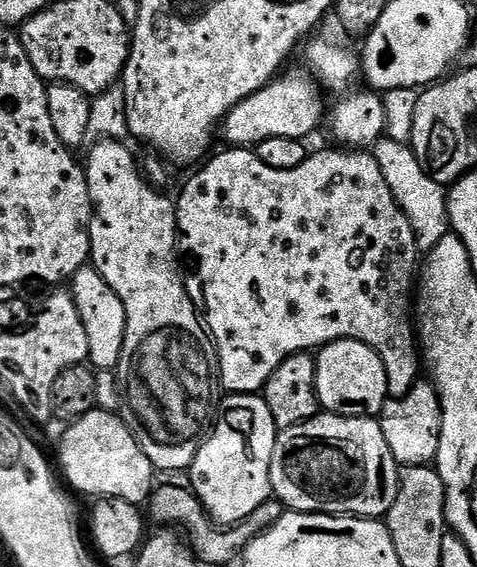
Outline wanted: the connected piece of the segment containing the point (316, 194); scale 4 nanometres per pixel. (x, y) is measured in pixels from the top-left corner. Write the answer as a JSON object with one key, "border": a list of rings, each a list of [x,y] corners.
{"border":[[[227,148],[224,154],[216,158],[208,157],[194,171],[196,174],[184,184],[183,191],[177,197],[175,219],[179,225],[178,237],[182,249],[184,246],[195,261],[195,279],[189,282],[189,293],[192,302],[201,308],[201,321],[211,336],[213,354],[217,359],[217,378],[223,381],[224,391],[232,394],[259,394],[269,376],[273,376],[273,372],[277,372],[277,368],[281,368],[289,356],[318,351],[342,338],[360,342],[377,352],[381,364],[385,364],[388,399],[405,396],[420,381],[421,354],[417,349],[417,326],[413,321],[413,287],[417,282],[417,263],[421,251],[415,242],[415,233],[393,192],[389,192],[389,184],[385,184],[385,176],[381,176],[381,164],[377,164],[374,153],[359,148],[335,149],[339,150],[308,153],[305,161],[297,164],[297,168],[278,170],[269,168],[269,164],[261,164],[261,160],[250,149]]]}

